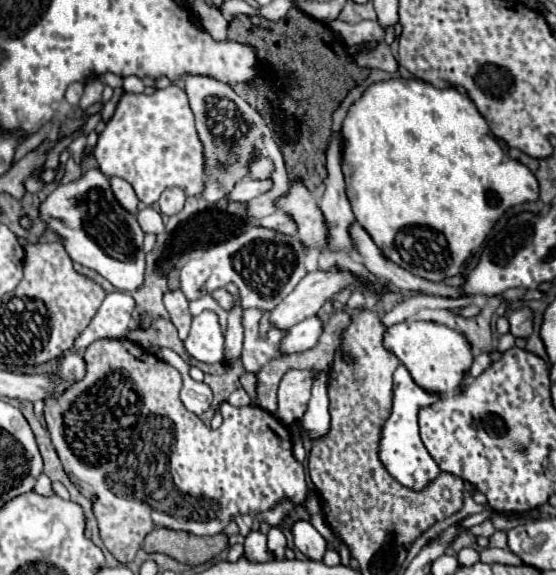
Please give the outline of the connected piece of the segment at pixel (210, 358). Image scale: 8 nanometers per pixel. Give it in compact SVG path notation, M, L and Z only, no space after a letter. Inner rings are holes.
M203 311L193 319L189 337L185 339L185 347L189 355L203 363L219 363L223 361L225 345L223 333L219 329L219 317L215 311Z

